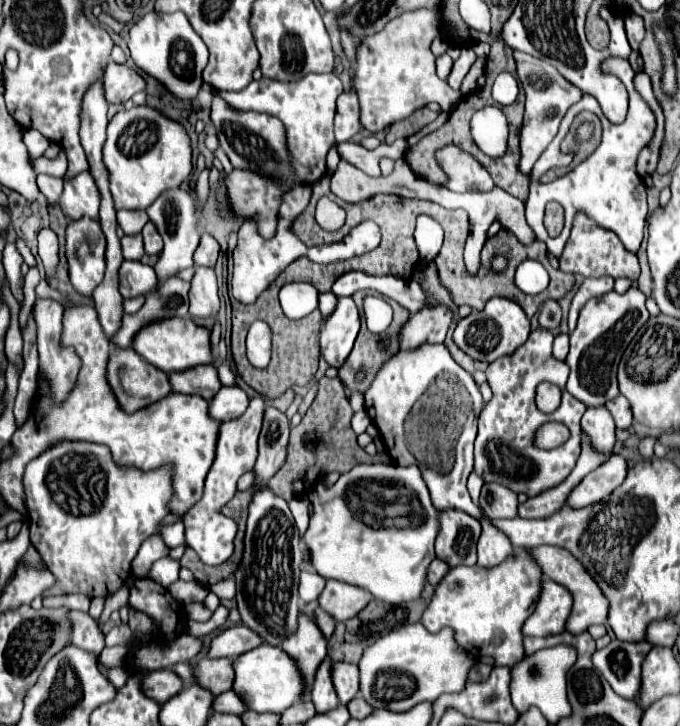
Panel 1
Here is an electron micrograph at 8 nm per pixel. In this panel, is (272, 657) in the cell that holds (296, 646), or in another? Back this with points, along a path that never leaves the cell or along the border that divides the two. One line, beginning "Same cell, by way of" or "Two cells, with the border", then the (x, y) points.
Two cells, with the border (281, 645), (281, 647), (290, 656), (293, 656), (296, 662), (298, 662), (298, 666), (302, 671), (302, 676), (304, 676), (305, 687), (308, 690)

